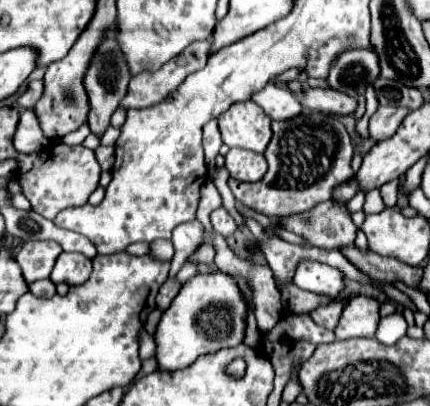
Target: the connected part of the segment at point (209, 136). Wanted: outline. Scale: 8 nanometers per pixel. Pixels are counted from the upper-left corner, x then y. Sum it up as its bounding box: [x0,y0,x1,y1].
[203,120,221,166]

